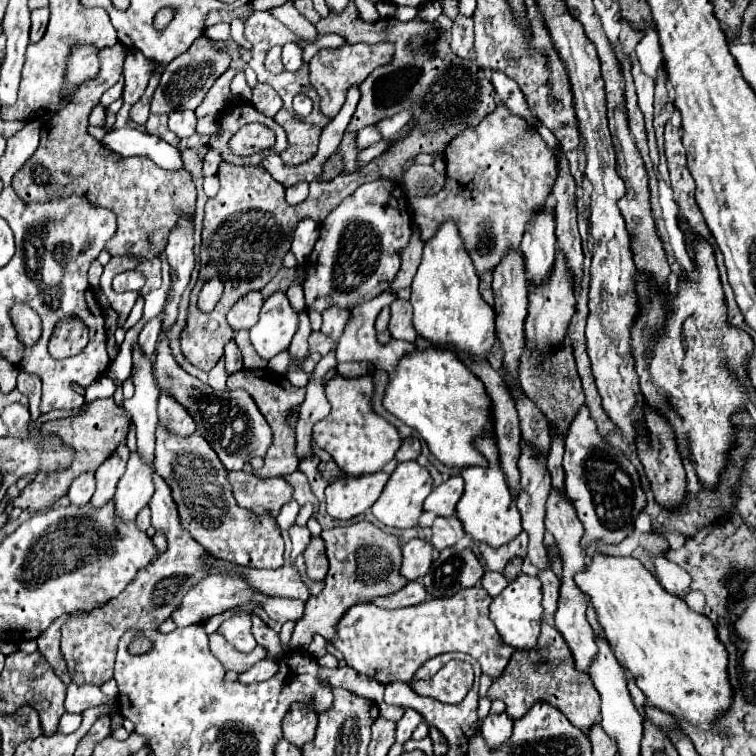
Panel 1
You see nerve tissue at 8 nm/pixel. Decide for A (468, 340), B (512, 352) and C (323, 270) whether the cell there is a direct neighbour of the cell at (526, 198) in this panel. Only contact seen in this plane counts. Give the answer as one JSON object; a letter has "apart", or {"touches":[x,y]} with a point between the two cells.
{"A":{"touches":[462,241]},"B":{"touches":[503,255]},"C":{"touches":[408,212]}}

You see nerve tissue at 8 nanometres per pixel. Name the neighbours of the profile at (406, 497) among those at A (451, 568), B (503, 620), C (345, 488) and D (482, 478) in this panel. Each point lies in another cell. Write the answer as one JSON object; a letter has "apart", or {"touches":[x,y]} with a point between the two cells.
{"A":"apart","B":"apart","C":{"touches":[380,492]},"D":"apart"}

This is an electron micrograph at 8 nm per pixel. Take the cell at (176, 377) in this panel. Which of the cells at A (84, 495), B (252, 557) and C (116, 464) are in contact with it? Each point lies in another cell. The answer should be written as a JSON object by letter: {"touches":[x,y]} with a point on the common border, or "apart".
{"A":"apart","B":{"touches":[212,449]},"C":"apart"}

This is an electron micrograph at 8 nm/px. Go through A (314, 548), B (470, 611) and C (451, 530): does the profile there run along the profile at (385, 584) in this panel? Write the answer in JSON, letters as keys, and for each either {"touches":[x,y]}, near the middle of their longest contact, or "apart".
{"A":{"touches":[326,556]},"B":{"touches":[342,614]},"C":"apart"}

